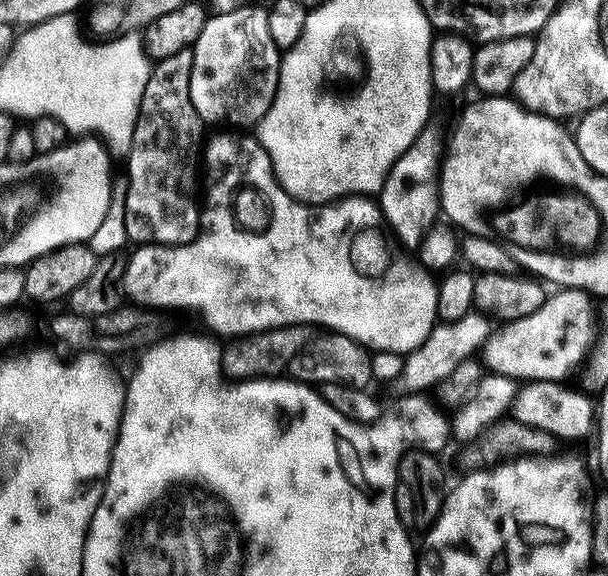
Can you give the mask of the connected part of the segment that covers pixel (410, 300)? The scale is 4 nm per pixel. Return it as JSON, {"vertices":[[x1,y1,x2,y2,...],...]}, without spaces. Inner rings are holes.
{"vertices":[[228,131,232,133,218,133,214,138,207,140,204,145,204,173,211,177,214,182,210,185,210,190,205,190,204,193,204,208,200,213,200,228,198,231,198,237,192,239,192,243,187,245,139,245,131,252,127,262,127,275,124,279,126,286,127,296,130,297,135,306,138,307,153,307,155,310,163,311,162,309,176,309,178,307,200,307,202,311,202,317,206,320,206,325,211,334,217,335,219,338,226,337,225,339,237,339,248,333,263,333,266,329,280,329,283,325,309,325,311,327,317,327,317,325,323,325,321,328,326,331,333,331,336,333,343,333,346,337,351,337,356,343,365,345,371,350,380,352,396,352,403,355,411,353,412,350,418,349,423,343,424,339,428,339,430,330,435,322,438,321,438,281,435,274,431,270,427,269,421,261,415,259,413,256,405,257,402,253,394,253,394,249,390,246,391,238,388,236,387,230,384,228,384,220,381,210,379,209,379,202,371,199,366,195,359,195,356,197,339,197,337,201,332,201,328,205,306,205,302,201,297,201,294,197,289,197,282,188,280,183,274,177,274,168,270,162,270,156,268,151,264,151,264,147,258,142,257,136,250,135,250,137,241,137,241,132]]}

